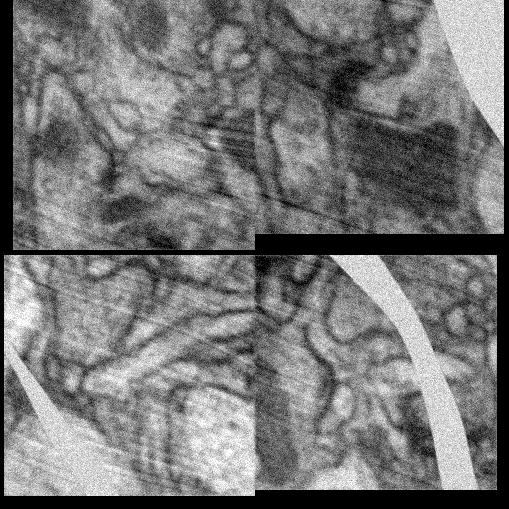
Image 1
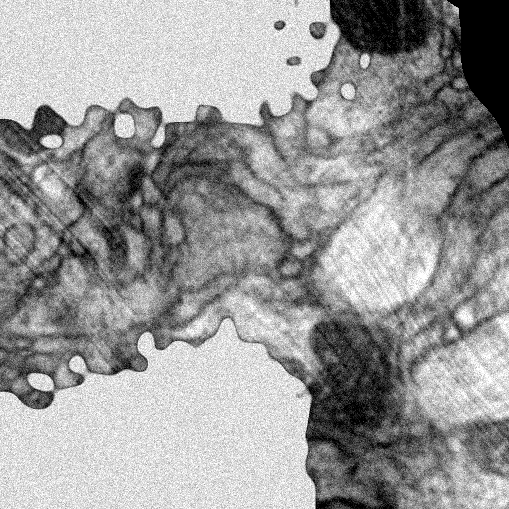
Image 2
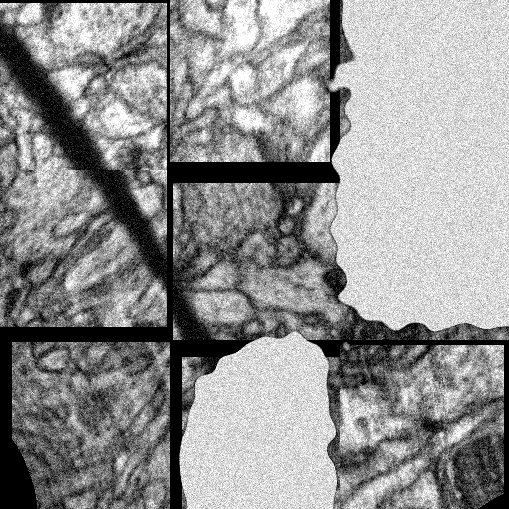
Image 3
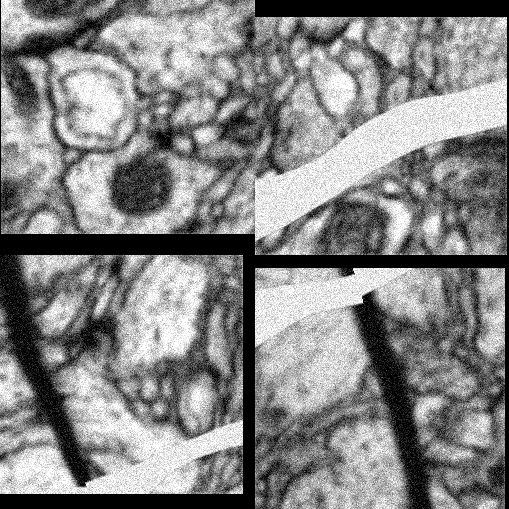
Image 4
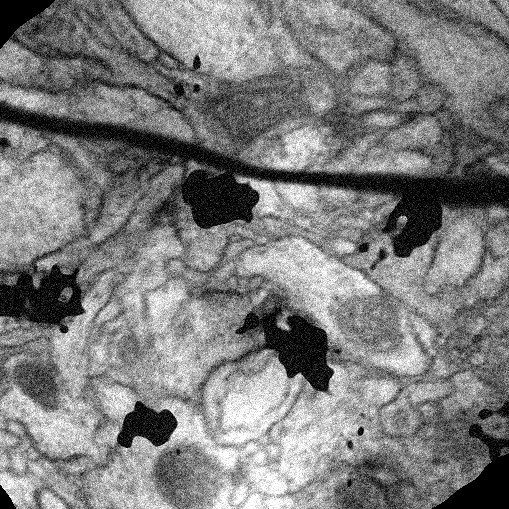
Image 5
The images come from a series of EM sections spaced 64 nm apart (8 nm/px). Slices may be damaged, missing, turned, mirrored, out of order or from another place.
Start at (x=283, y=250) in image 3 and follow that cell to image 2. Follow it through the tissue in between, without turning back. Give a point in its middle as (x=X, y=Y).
(x=296, y=287)

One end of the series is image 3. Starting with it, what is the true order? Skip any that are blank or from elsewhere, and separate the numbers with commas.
3, 2, 1, 5, 4

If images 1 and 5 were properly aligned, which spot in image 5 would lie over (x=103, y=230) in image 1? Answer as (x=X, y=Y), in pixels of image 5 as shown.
(x=272, y=280)

